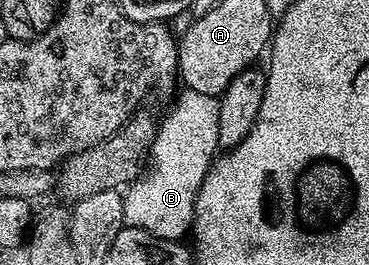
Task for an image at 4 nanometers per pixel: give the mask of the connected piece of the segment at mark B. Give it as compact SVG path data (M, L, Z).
M183 88L166 119L161 120L156 137L150 145L149 161L141 176L127 186L124 198L124 223L158 235L164 241L180 241L189 236L192 219L196 216L196 197L212 166L217 151L219 98L193 89Z

